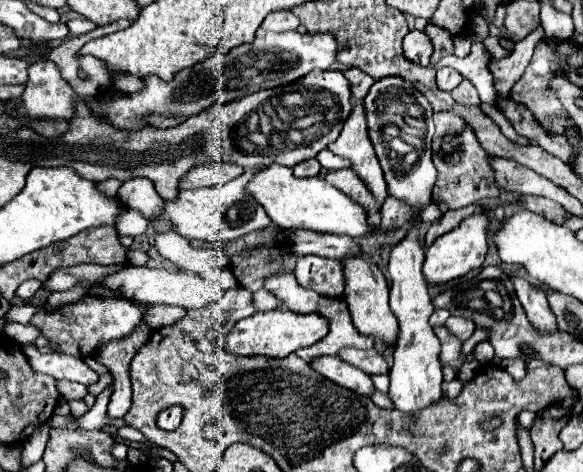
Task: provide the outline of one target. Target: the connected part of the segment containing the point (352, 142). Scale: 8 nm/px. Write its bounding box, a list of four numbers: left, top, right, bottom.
[329,104,387,204]

